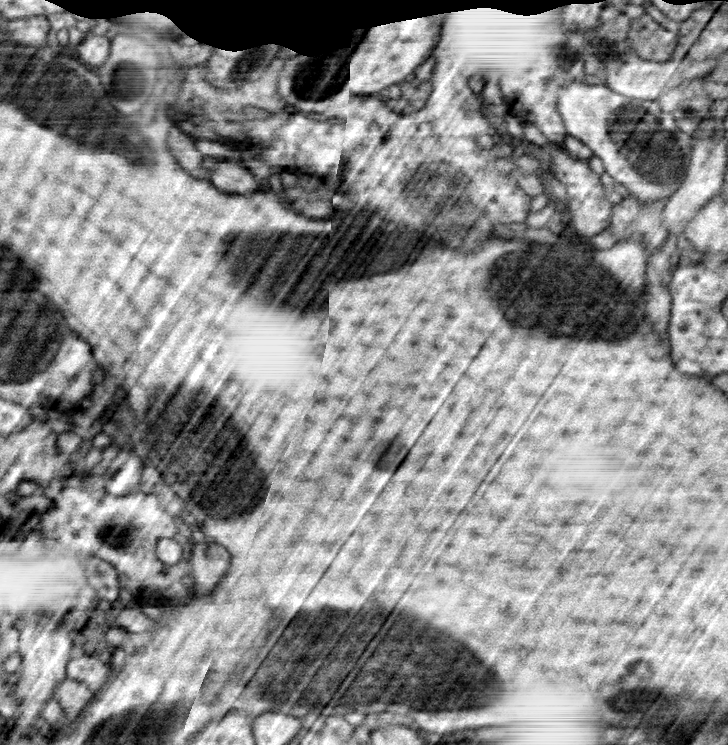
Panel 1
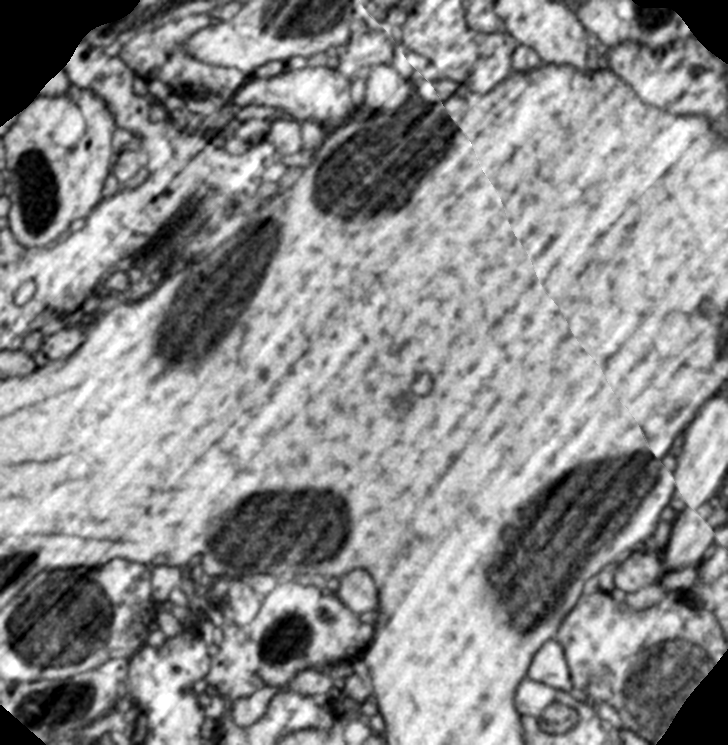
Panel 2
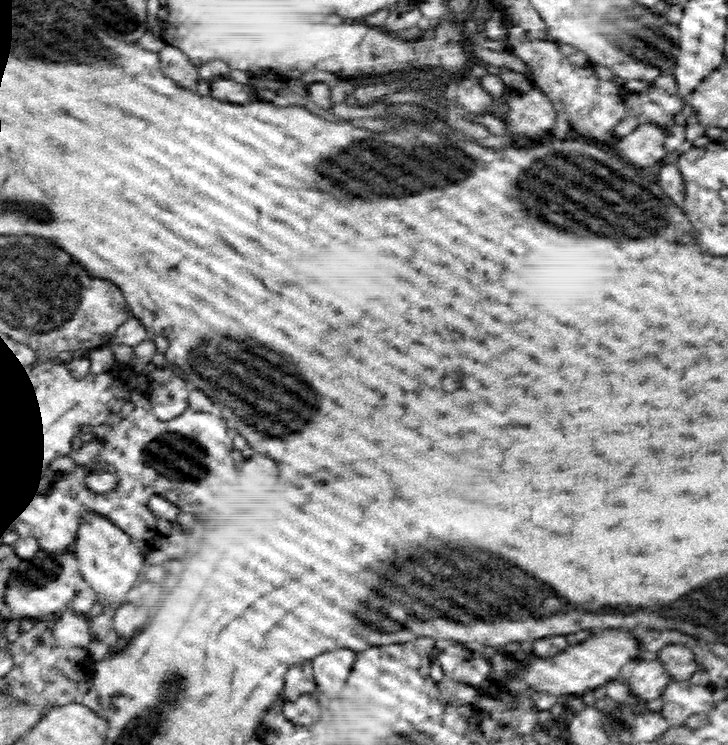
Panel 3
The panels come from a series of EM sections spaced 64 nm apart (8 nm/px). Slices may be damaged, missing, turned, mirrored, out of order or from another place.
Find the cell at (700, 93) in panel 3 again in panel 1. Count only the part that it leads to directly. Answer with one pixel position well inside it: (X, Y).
(718, 229)

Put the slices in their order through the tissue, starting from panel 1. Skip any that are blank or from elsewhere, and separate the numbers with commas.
1, 2, 3

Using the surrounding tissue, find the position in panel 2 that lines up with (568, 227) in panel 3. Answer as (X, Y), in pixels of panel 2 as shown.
(391, 193)

